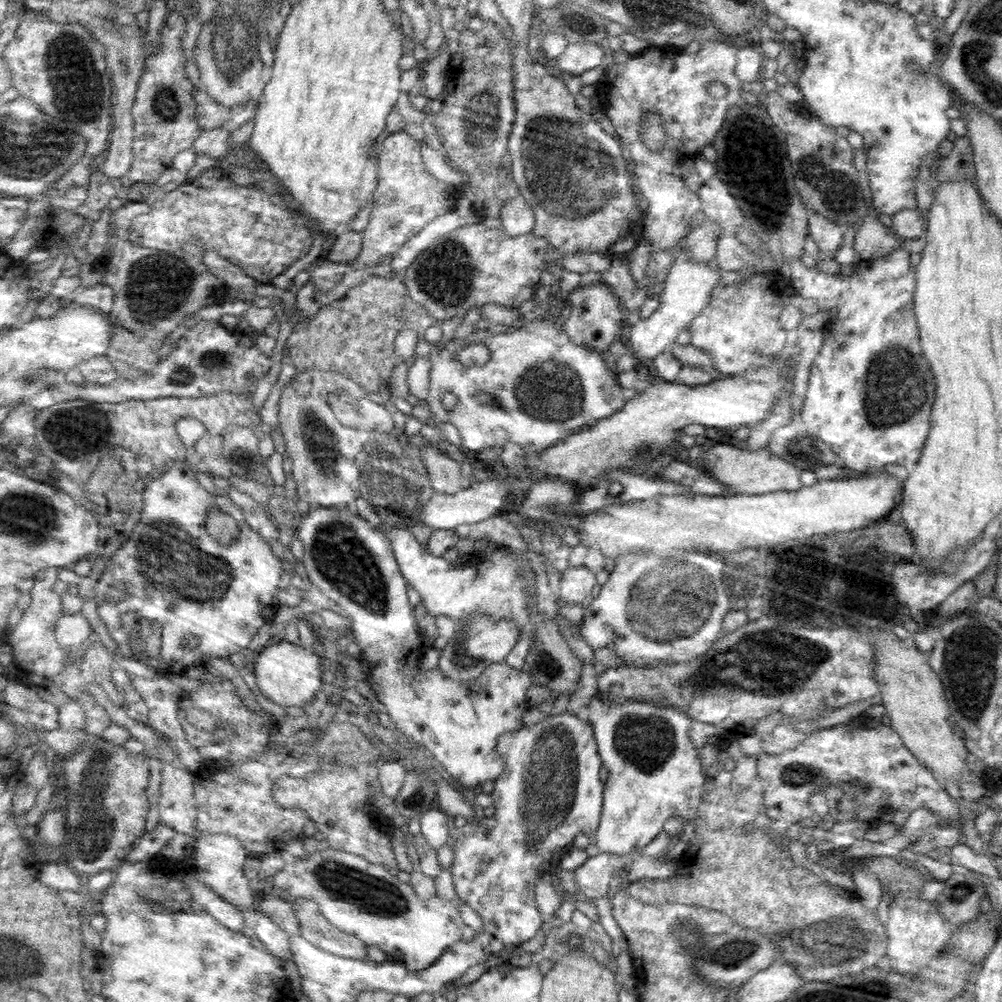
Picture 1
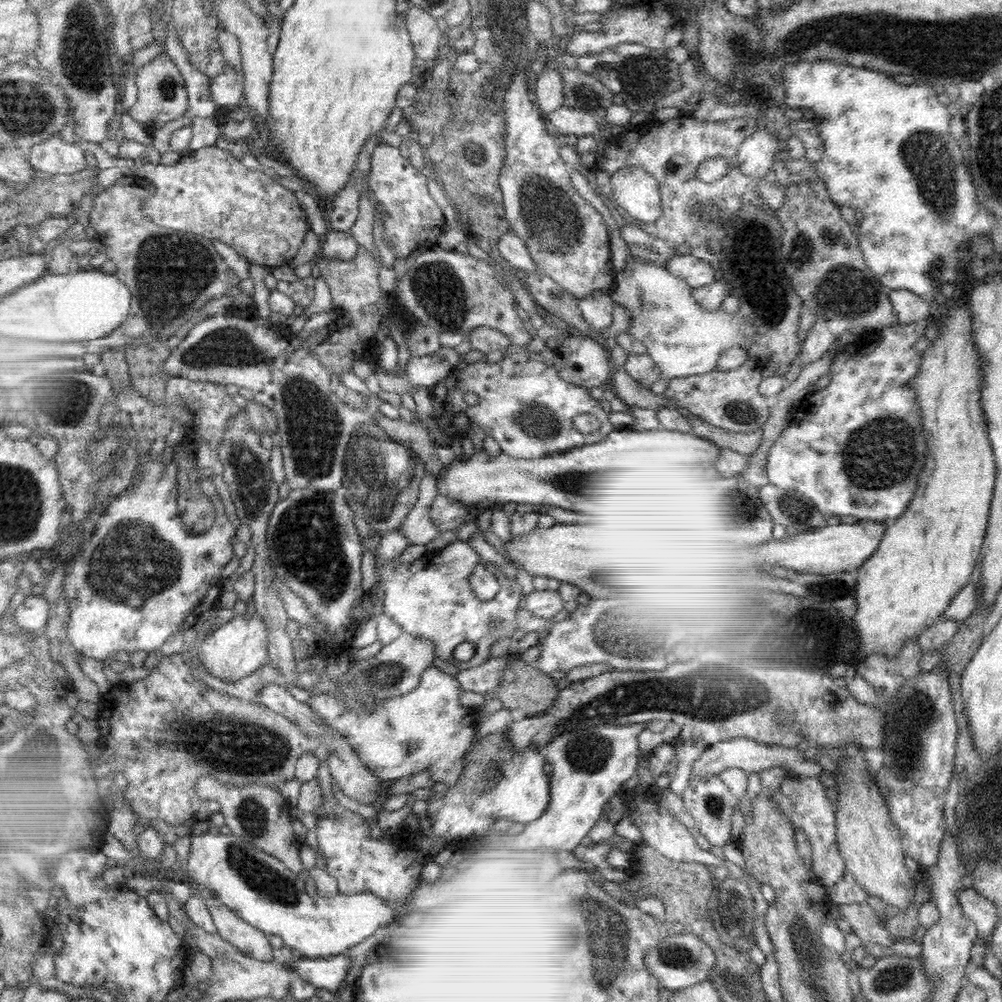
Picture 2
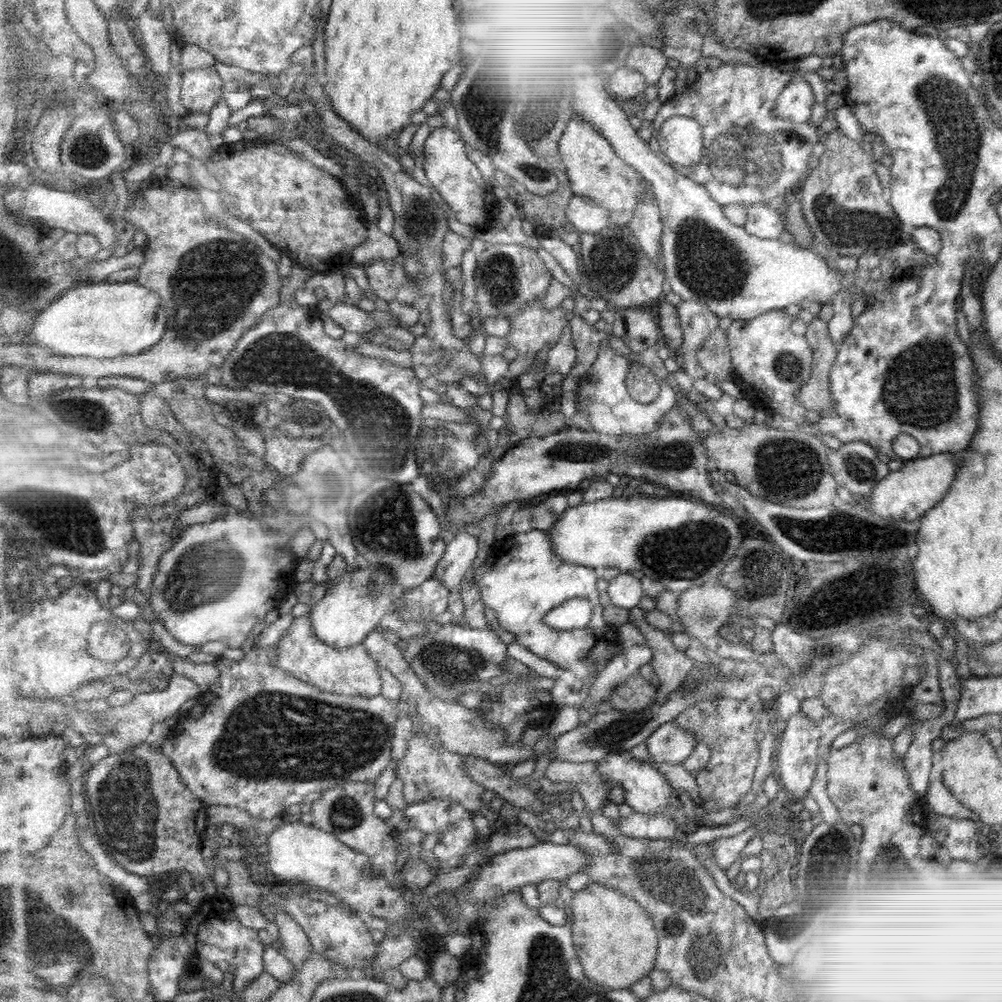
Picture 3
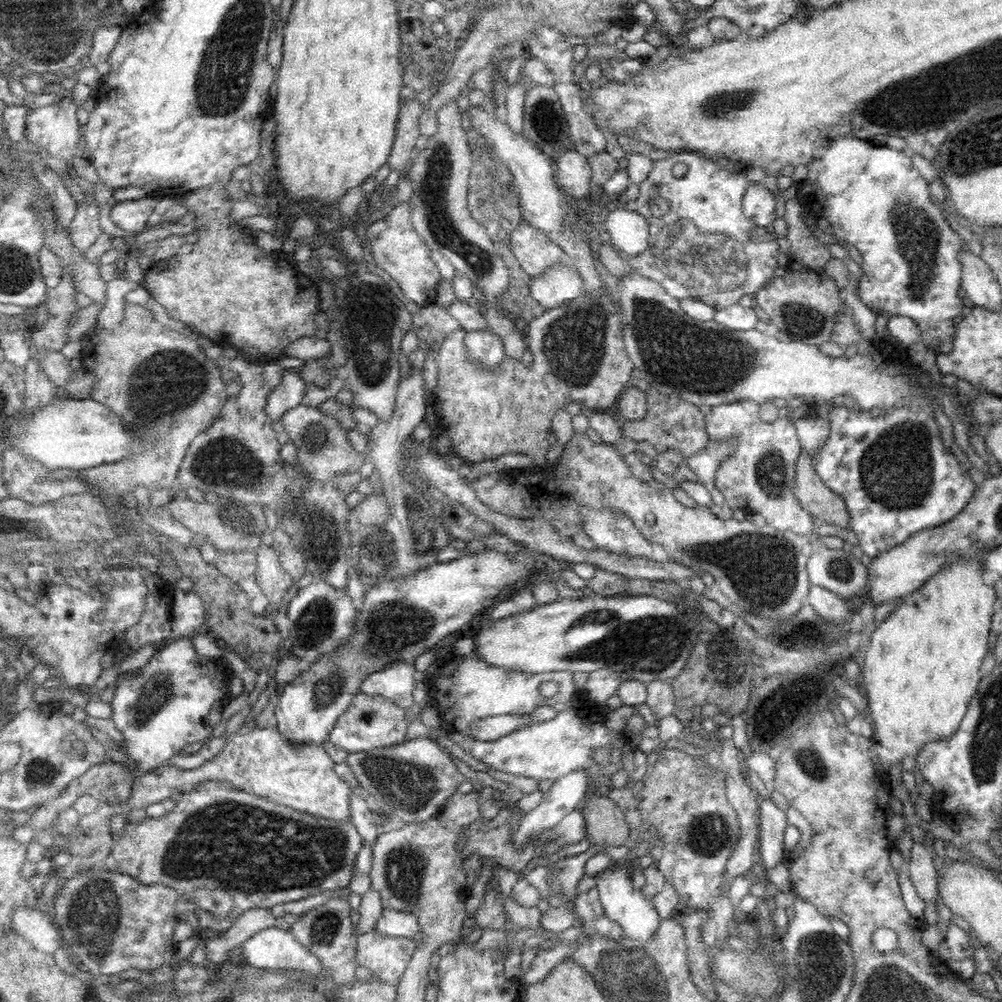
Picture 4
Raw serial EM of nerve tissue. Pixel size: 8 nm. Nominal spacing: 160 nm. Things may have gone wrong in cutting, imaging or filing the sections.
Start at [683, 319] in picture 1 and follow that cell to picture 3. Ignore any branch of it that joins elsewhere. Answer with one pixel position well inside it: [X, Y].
[705, 258]

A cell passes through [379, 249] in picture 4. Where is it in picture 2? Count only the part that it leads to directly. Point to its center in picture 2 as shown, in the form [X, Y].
[412, 216]

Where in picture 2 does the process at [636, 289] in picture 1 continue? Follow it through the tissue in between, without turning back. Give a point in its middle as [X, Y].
[598, 312]

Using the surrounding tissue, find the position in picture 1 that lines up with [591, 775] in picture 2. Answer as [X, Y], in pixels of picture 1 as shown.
[647, 774]

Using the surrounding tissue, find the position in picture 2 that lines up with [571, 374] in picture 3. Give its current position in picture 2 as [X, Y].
[509, 398]

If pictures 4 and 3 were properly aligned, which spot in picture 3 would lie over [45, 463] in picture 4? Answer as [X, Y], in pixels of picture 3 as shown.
[93, 349]

